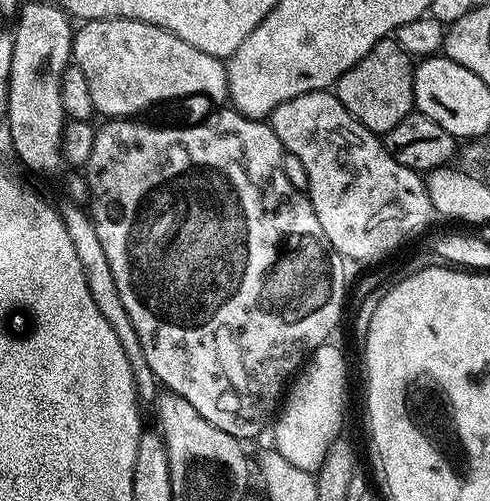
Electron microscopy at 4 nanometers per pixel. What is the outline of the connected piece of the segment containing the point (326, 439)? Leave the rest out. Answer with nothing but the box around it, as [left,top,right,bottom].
[271,343,348,471]

